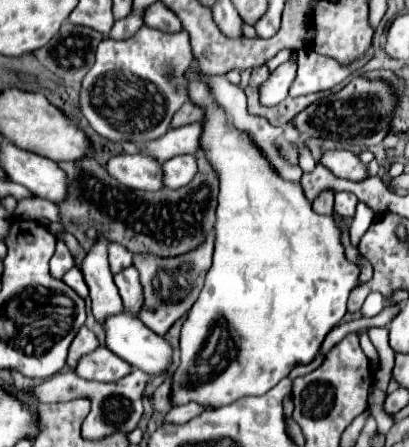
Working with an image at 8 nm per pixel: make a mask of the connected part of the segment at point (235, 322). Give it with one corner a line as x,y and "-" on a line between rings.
192,60
190,68
184,72
184,80
186,80
186,94
188,94
188,100
202,108
204,110
204,116
200,120
202,124
202,136
200,136
200,150
204,152
204,156
208,158
210,166
216,170
216,176
220,180
220,194
218,194
218,220
216,220
216,242
214,242
214,262
212,262
212,268
208,270
206,274
206,282
204,282
204,288
198,296
198,300
194,302
194,306
190,308
188,316
186,316
186,322
182,324
182,332
180,332
180,364
174,372
174,378
172,378
172,404
174,406
180,406
180,404
186,404
186,402
198,402
198,404
204,404
204,406
214,406
214,408
220,408
220,406
226,406
226,404
232,404
244,396
262,396
266,394
270,388
274,388
284,376
290,374
290,370
298,364
308,364
314,360
314,356
318,354
326,334
342,320
342,316
346,314
346,300
348,300
348,294
352,292
352,288
356,286
358,282
358,274
360,274
360,268
356,264
352,264
348,258
346,258
346,252
344,252
344,244
340,242
340,236
342,236
342,230
340,226
336,224
336,218
332,214
324,216
324,214
318,214
312,210
312,202
306,198
304,194
304,188
300,182
288,182
284,180
276,170
274,166
268,162
268,158
264,156
264,152
254,144
254,140
250,138
248,132
240,132
232,126
232,118
226,114
226,110
216,102
214,94
212,94
212,88
208,82
204,82
204,74
198,66
198,62

